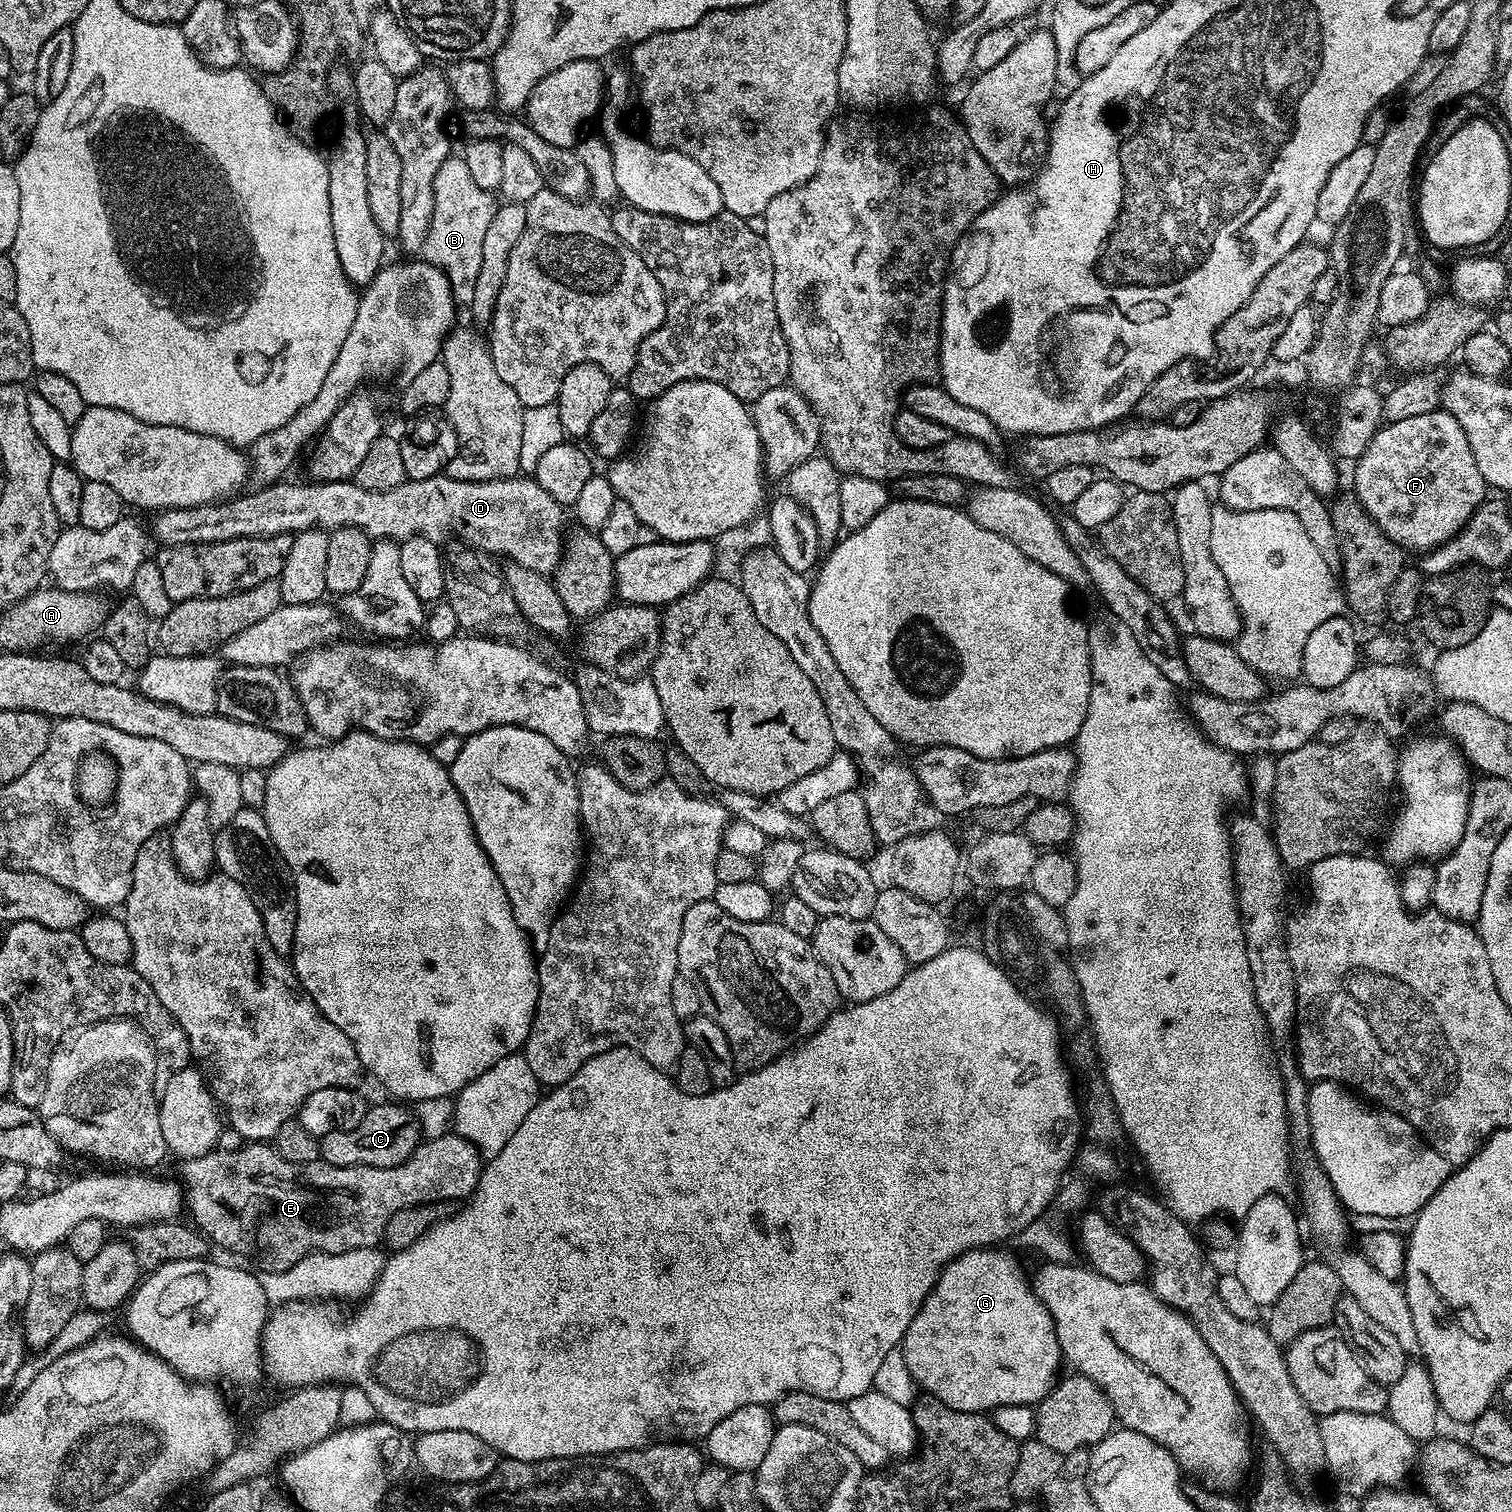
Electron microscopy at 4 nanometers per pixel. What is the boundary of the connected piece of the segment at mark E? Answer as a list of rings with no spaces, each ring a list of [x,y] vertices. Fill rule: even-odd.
[[[447,1134],[442,1137],[434,1137],[425,1139],[416,1145],[414,1154],[410,1154],[410,1158],[406,1158],[406,1162],[402,1162],[398,1166],[390,1166],[389,1168],[379,1168],[378,1166],[354,1166],[353,1168],[343,1168],[342,1166],[330,1166],[323,1162],[314,1164],[291,1164],[286,1162],[286,1158],[282,1158],[268,1142],[248,1142],[244,1147],[238,1150],[226,1150],[221,1152],[213,1150],[202,1154],[193,1160],[185,1160],[179,1165],[180,1176],[182,1181],[182,1191],[184,1193],[184,1203],[186,1205],[187,1215],[192,1215],[191,1223],[213,1245],[216,1244],[220,1248],[229,1248],[232,1252],[237,1252],[240,1256],[245,1256],[248,1260],[253,1260],[257,1264],[255,1267],[261,1273],[281,1272],[282,1270],[290,1270],[290,1266],[294,1266],[294,1262],[298,1262],[304,1256],[310,1255],[311,1252],[345,1252],[346,1250],[354,1250],[355,1248],[374,1248],[377,1247],[384,1239],[384,1227],[386,1222],[390,1222],[390,1218],[394,1218],[394,1214],[398,1214],[398,1210],[406,1210],[413,1208],[419,1204],[438,1204],[441,1202],[457,1202],[463,1201],[465,1198],[471,1197],[476,1190],[476,1184],[480,1180],[482,1171],[482,1157],[480,1151],[461,1136],[455,1134]]]

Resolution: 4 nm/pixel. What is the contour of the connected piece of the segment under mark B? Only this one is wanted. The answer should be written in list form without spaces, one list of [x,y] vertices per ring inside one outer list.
[[[453,154],[446,162],[442,162],[442,170],[438,170],[434,178],[434,214],[430,222],[430,230],[426,234],[422,256],[428,263],[444,271],[457,305],[468,306],[472,303],[474,282],[478,282],[478,270],[482,266],[482,241],[486,238],[486,229],[490,226],[490,218],[494,218],[497,207],[497,197],[489,189],[478,186],[478,182],[474,182],[474,177],[470,174],[470,166],[466,166],[463,158]]]

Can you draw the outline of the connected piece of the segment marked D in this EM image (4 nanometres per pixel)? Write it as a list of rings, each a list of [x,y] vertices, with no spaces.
[[[441,474],[434,478],[422,478],[421,480],[407,479],[402,486],[394,486],[394,490],[382,490],[381,492],[362,490],[362,486],[358,486],[352,480],[339,480],[338,482],[307,482],[308,484],[284,483],[285,482],[266,484],[257,487],[257,492],[245,491],[243,494],[236,494],[231,498],[217,500],[215,504],[203,504],[202,506],[190,506],[189,508],[166,508],[157,511],[155,513],[156,521],[150,524],[150,535],[157,545],[169,548],[170,546],[186,546],[187,544],[226,542],[227,540],[242,538],[243,536],[246,538],[266,538],[267,536],[277,536],[278,534],[286,534],[287,532],[295,534],[313,530],[331,530],[333,528],[357,528],[376,540],[394,540],[397,542],[409,540],[412,536],[425,536],[427,540],[444,542],[449,539],[447,536],[453,532],[453,534],[456,535],[453,537],[455,537],[457,541],[470,544],[473,548],[479,548],[481,552],[489,553],[496,558],[508,556],[504,558],[507,558],[513,564],[530,566],[530,570],[538,570],[545,574],[555,573],[556,567],[560,564],[560,557],[563,556],[566,547],[566,528],[564,532],[565,505],[559,504],[554,498],[550,498],[550,494],[546,494],[546,490],[542,490],[540,483],[528,474],[517,474],[515,476],[507,476],[506,478],[498,478],[497,480],[459,480],[458,478],[450,478],[446,474]]]

